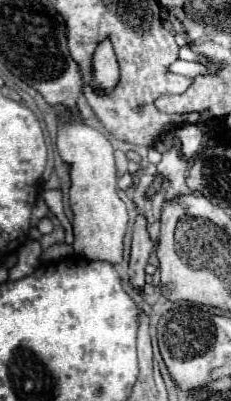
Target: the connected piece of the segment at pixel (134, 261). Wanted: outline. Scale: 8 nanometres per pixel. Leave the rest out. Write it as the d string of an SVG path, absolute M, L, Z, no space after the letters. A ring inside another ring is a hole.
M137 215L133 225L133 245L131 245L131 259L129 259L131 285L137 289L145 285L145 265L151 251L153 251L153 241L147 231L147 217Z

